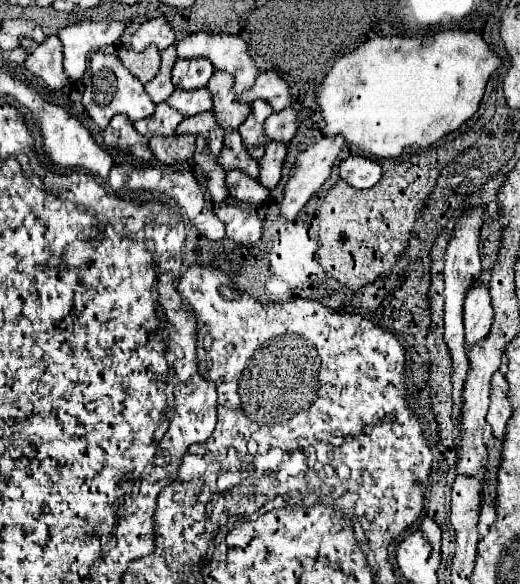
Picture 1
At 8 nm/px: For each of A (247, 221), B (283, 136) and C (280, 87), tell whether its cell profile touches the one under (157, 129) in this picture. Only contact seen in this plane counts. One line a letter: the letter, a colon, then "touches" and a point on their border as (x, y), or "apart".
A: apart
B: apart
C: apart

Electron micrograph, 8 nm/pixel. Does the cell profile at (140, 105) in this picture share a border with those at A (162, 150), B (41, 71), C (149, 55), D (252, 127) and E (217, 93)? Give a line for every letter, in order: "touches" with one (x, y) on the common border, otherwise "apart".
A: apart
B: apart
C: touches (129, 70)
D: apart
E: apart

